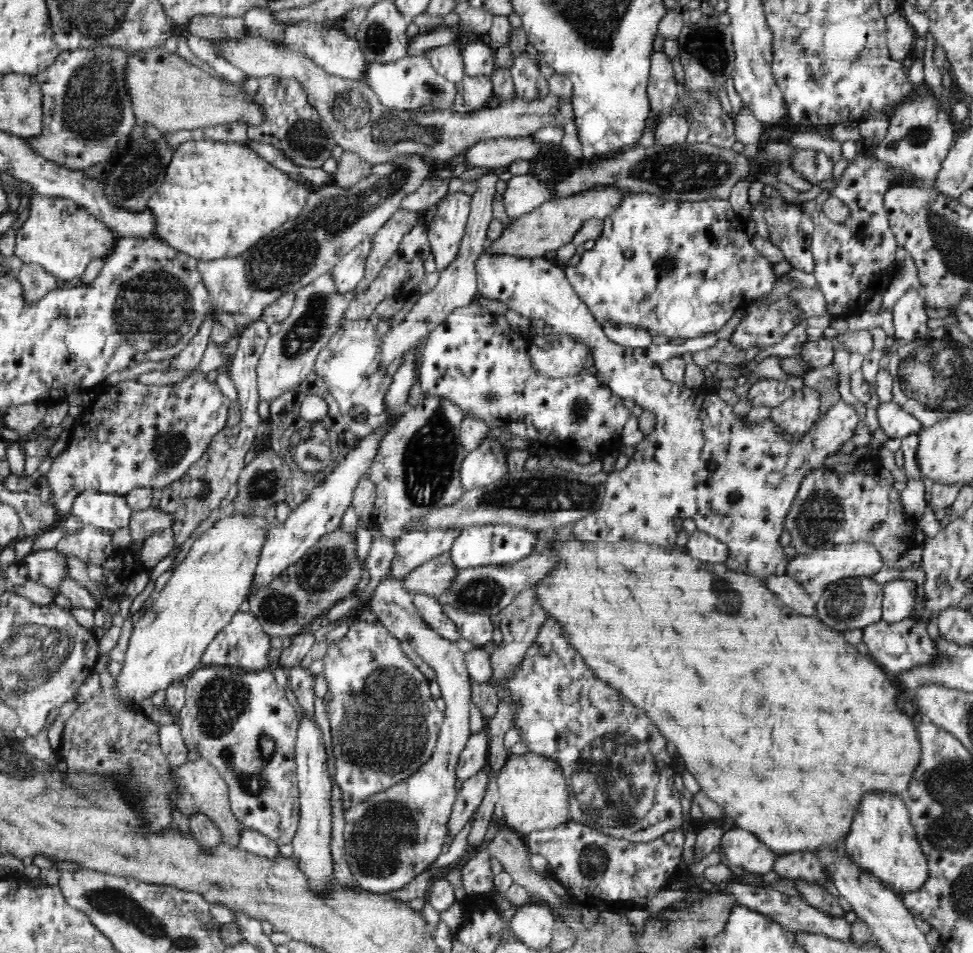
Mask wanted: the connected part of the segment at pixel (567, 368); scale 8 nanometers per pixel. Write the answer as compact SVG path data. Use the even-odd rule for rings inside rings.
M565 334L535 336L527 353L532 370L546 378L574 376L593 365L589 350Z

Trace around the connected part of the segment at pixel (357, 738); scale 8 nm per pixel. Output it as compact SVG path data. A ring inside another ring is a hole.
M359 609L353 616L344 620L344 622L349 623L347 625L346 636L340 638L338 642L330 642L328 644L328 652L326 652L326 656L322 659L322 662L324 662L324 678L326 678L328 690L332 694L332 700L326 703L326 711L331 728L333 754L336 758L336 781L338 781L338 785L344 791L344 810L350 805L364 800L372 793L380 792L382 789L408 778L417 768L420 768L420 765L426 764L430 760L432 753L437 749L438 734L442 727L442 722L444 722L444 714L440 711L440 708L436 707L436 702L432 699L432 688L430 688L428 678L402 652L402 648L400 648L401 641L396 639L382 624L360 620L358 615Z

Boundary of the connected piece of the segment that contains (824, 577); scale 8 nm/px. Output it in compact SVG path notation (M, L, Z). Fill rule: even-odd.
M854 542L854 544L839 544L832 549L816 549L808 554L797 552L793 560L785 564L785 574L796 580L804 592L815 596L835 580L870 578L882 566L881 556L871 544Z

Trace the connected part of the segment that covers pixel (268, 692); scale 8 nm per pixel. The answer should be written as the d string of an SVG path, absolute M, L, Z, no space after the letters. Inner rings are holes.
M307 628L300 634L293 636L292 644L286 650L282 650L280 658L275 663L271 663L268 668L262 668L262 670L245 671L236 667L221 667L201 666L199 669L194 670L185 680L185 705L180 709L178 716L180 716L179 723L182 729L182 736L184 737L185 744L190 750L194 750L205 759L210 765L212 765L222 777L222 780L226 783L229 792L229 801L232 812L236 815L236 818L243 822L245 828L260 832L264 836L271 838L278 843L278 846L284 846L284 844L290 844L296 829L299 825L299 788L297 785L297 763L295 760L295 745L297 742L296 736L298 736L298 728L300 728L300 718L296 714L294 706L288 702L286 697L286 690L284 687L280 687L280 684L276 683L276 672L288 672L293 666L297 666L304 659L306 654L311 650L315 644L315 639L312 632Z

